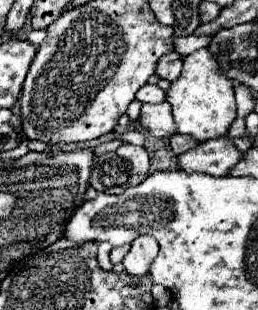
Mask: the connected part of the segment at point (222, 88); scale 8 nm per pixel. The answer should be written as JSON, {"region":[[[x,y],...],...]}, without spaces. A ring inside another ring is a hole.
{"region":[[[203,47],[183,57],[183,71],[175,81],[171,81],[171,87],[167,91],[167,103],[173,107],[177,131],[187,133],[197,141],[209,141],[225,135],[225,131],[237,117],[233,87],[233,79],[229,79],[221,71],[217,59],[209,53],[209,49]]]}

